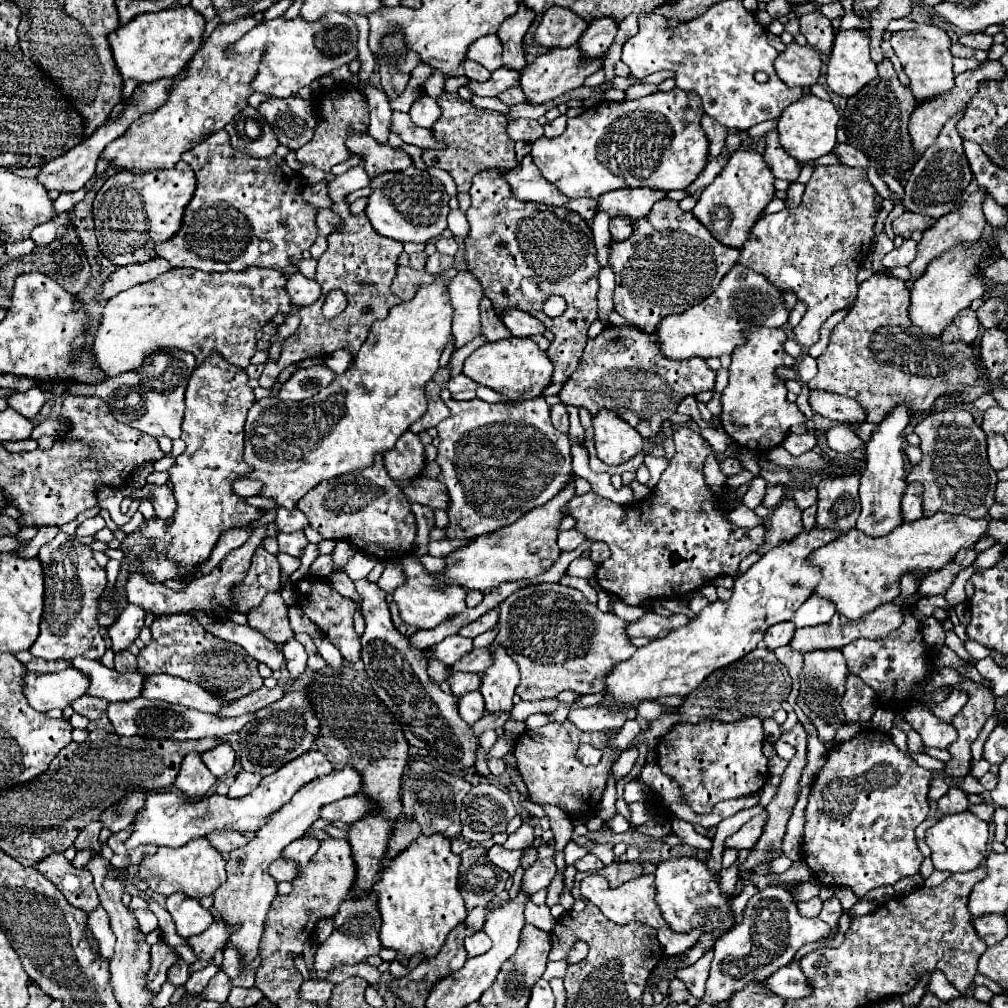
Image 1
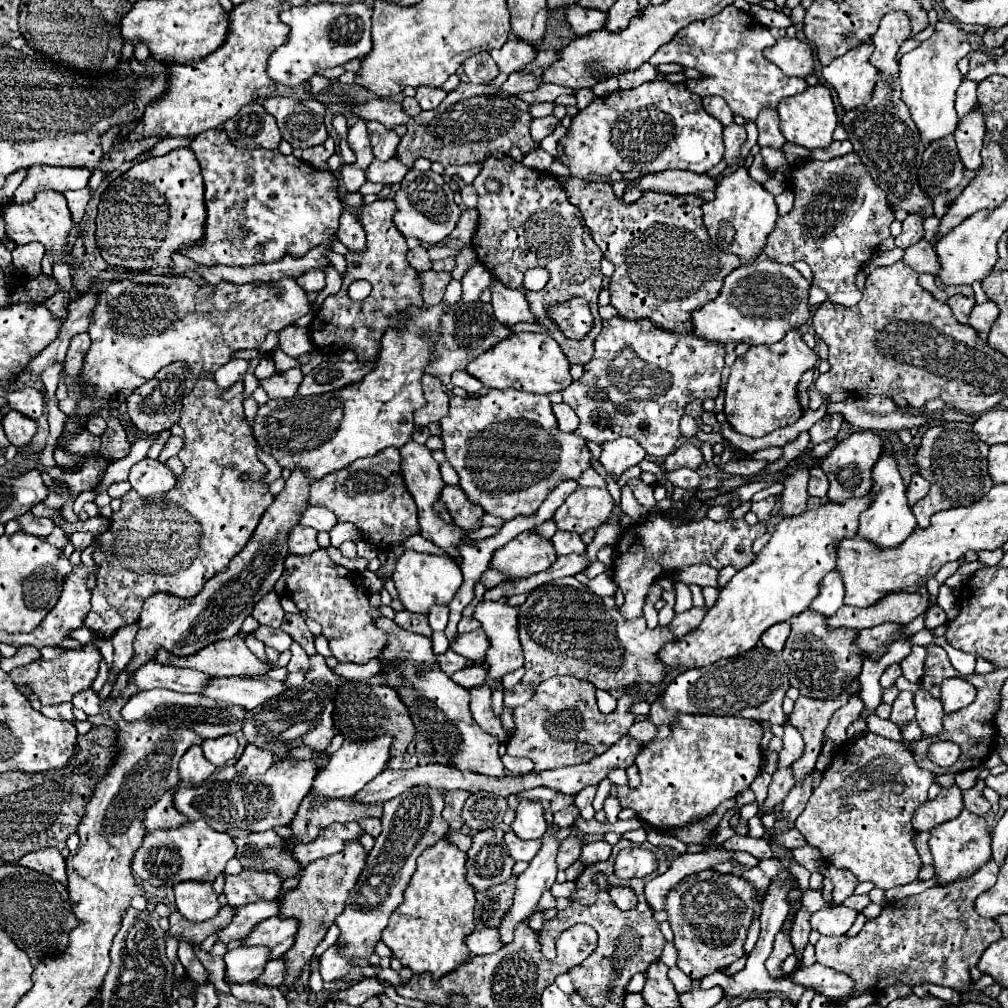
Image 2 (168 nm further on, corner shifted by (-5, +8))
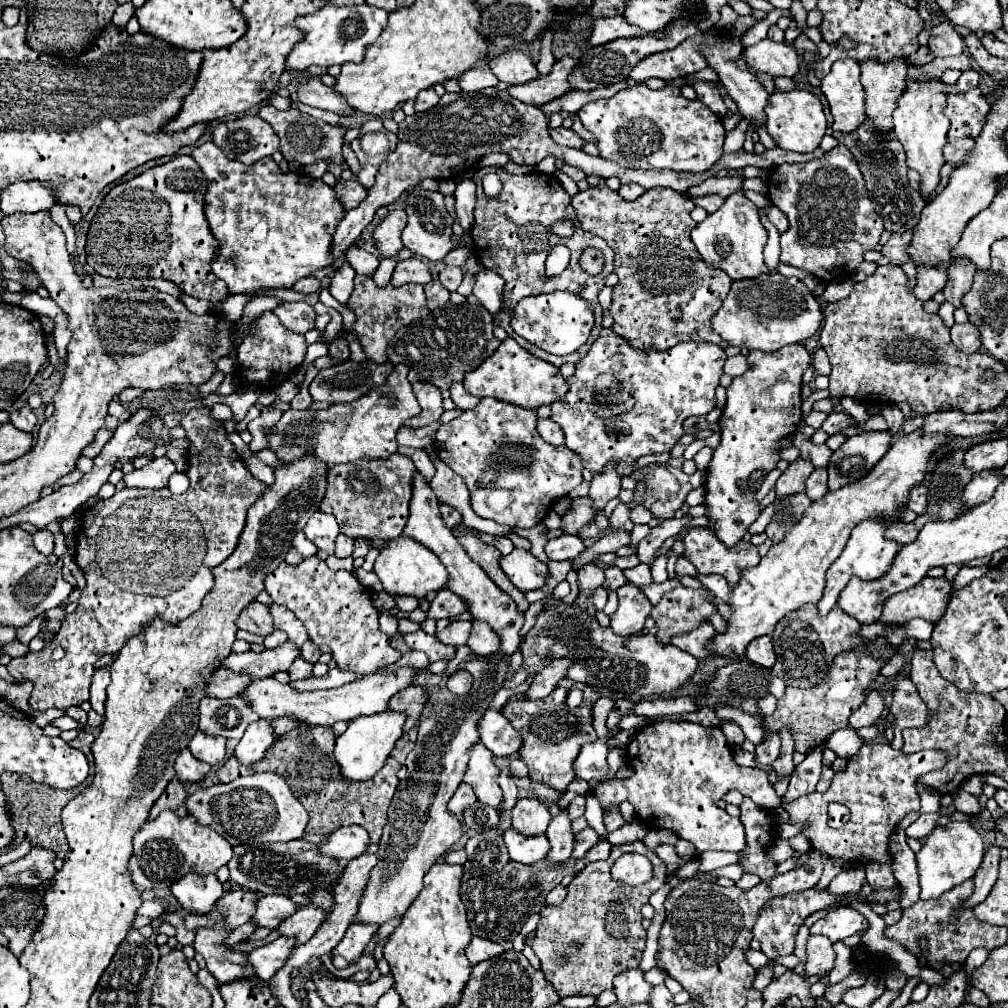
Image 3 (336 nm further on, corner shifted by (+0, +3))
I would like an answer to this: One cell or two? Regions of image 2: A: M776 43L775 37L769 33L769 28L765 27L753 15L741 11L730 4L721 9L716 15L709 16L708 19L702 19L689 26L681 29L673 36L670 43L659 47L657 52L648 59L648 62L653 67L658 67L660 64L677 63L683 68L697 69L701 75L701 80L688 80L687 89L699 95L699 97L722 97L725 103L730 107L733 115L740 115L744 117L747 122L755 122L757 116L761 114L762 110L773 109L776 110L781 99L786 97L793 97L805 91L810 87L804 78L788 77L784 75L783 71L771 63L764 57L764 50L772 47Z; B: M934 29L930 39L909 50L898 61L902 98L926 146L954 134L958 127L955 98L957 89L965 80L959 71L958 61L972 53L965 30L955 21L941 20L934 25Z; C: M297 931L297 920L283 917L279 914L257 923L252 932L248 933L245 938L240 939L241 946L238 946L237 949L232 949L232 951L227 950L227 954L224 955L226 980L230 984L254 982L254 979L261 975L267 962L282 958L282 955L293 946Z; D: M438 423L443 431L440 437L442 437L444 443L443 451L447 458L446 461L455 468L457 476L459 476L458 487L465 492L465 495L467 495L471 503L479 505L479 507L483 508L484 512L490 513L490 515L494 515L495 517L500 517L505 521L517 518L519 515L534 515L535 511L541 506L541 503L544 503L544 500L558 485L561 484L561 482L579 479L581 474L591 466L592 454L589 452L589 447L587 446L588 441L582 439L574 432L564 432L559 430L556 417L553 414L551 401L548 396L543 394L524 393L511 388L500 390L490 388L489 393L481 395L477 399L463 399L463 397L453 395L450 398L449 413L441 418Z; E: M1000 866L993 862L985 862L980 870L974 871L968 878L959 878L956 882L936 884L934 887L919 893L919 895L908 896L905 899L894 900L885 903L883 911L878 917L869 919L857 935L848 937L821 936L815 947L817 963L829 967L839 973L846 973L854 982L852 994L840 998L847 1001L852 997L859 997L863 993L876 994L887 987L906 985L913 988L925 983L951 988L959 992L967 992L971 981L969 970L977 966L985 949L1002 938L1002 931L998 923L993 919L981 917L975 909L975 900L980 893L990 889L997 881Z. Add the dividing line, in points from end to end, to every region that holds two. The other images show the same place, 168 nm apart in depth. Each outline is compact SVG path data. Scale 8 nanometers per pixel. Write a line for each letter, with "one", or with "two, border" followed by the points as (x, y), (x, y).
A: one
B: one
C: two, border (241, 946), (263, 945), (269, 950), (270, 959)
D: one
E: one

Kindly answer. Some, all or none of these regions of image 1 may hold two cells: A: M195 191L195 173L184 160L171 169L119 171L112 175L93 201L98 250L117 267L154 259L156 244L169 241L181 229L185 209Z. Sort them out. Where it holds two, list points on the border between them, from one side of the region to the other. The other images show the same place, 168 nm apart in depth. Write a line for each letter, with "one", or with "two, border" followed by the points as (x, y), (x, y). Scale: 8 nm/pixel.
A: one

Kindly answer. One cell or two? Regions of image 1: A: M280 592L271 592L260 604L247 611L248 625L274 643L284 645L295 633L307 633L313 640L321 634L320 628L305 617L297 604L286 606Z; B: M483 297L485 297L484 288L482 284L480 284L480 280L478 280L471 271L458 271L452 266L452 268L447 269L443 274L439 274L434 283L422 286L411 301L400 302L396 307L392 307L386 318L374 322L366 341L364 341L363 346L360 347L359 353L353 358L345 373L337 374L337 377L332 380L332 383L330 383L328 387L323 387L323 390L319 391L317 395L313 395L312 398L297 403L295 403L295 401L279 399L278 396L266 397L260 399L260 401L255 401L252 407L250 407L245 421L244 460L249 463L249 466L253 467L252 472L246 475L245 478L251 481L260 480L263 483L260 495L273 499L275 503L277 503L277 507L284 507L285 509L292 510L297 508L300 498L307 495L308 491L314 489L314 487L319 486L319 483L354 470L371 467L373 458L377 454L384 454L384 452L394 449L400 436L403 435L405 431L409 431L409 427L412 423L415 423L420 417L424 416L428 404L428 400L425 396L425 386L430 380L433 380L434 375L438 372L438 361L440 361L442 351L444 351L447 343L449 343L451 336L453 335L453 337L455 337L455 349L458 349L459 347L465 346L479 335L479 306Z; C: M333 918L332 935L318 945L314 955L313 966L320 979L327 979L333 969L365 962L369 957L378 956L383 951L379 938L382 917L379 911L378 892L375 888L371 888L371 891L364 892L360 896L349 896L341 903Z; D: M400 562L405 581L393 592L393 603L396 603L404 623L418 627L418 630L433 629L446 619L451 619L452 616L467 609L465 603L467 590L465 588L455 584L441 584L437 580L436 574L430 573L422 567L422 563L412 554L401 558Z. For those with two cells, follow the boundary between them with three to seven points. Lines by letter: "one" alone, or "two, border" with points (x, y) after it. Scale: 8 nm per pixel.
A: two, border (289, 607), (288, 622), (294, 633)
B: two, border (459, 272), (446, 286), (452, 309), (451, 332), (453, 334)
C: one
D: one

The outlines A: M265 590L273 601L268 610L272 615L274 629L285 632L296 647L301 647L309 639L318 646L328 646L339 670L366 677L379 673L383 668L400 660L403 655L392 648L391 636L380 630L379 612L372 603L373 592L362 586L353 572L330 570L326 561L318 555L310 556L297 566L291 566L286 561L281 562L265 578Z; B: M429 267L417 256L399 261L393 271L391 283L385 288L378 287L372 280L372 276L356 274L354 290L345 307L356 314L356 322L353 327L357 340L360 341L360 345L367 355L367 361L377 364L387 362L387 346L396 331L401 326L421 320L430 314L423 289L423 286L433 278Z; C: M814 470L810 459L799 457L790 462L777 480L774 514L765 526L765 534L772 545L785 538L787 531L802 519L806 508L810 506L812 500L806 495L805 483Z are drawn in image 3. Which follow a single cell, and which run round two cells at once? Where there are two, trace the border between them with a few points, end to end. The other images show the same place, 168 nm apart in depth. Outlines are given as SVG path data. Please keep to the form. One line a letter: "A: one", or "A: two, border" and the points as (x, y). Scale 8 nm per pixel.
A: two, border (273, 603), (275, 602), (287, 607), (303, 623), (309, 638)
B: two, border (391, 283), (394, 287), (406, 283), (418, 283), (422, 287)
C: two, border (804, 491), (797, 491), (777, 497)

